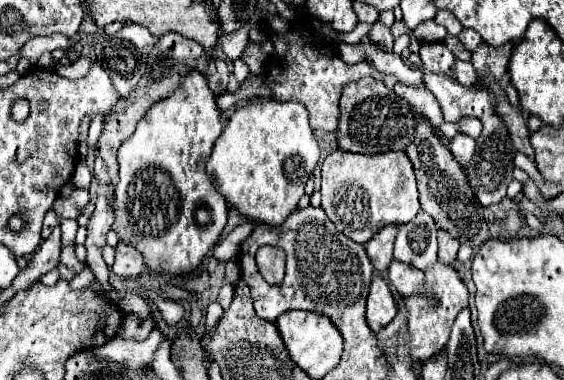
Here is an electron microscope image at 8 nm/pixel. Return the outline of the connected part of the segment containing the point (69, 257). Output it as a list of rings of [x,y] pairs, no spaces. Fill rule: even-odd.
[[[65,246],[65,248],[61,250],[61,262],[63,262],[65,266],[73,268],[75,272],[81,272],[81,270],[85,268],[85,264],[83,264],[83,262],[77,262],[77,258],[75,258],[75,246]]]

